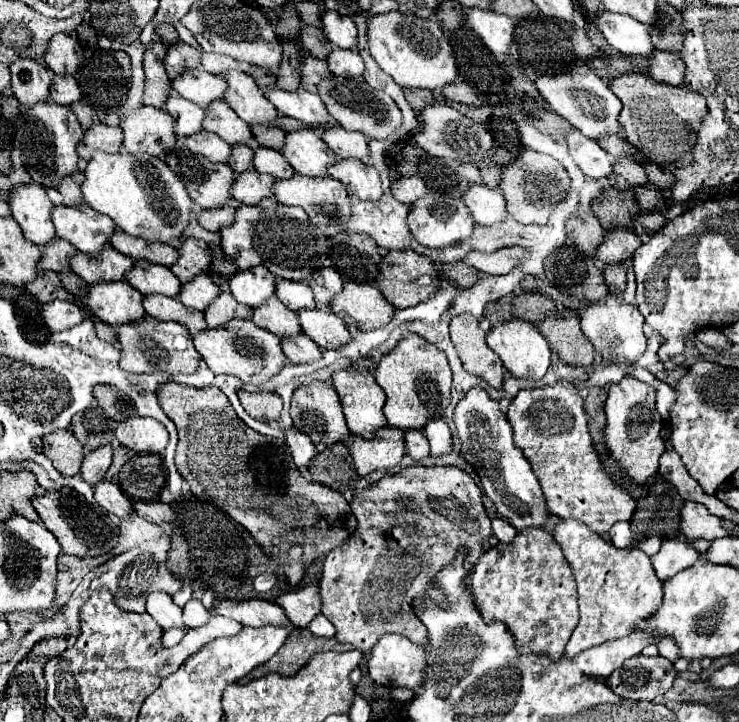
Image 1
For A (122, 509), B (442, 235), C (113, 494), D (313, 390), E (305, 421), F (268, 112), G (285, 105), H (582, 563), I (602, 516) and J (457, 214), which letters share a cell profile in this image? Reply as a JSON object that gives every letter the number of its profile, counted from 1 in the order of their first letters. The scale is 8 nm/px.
{"A":1,"B":2,"C":1,"D":3,"E":3,"F":4,"G":5,"H":6,"I":7,"J":2}

